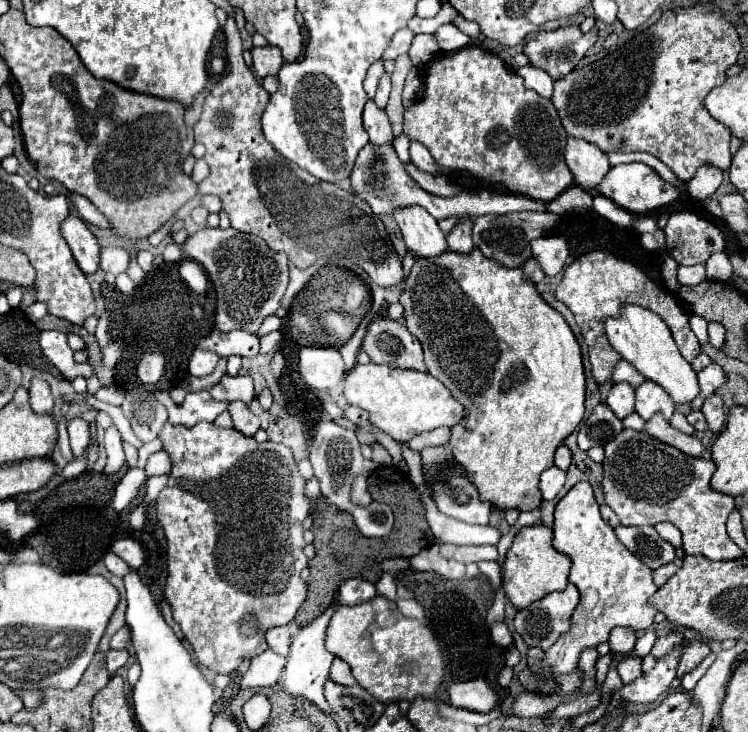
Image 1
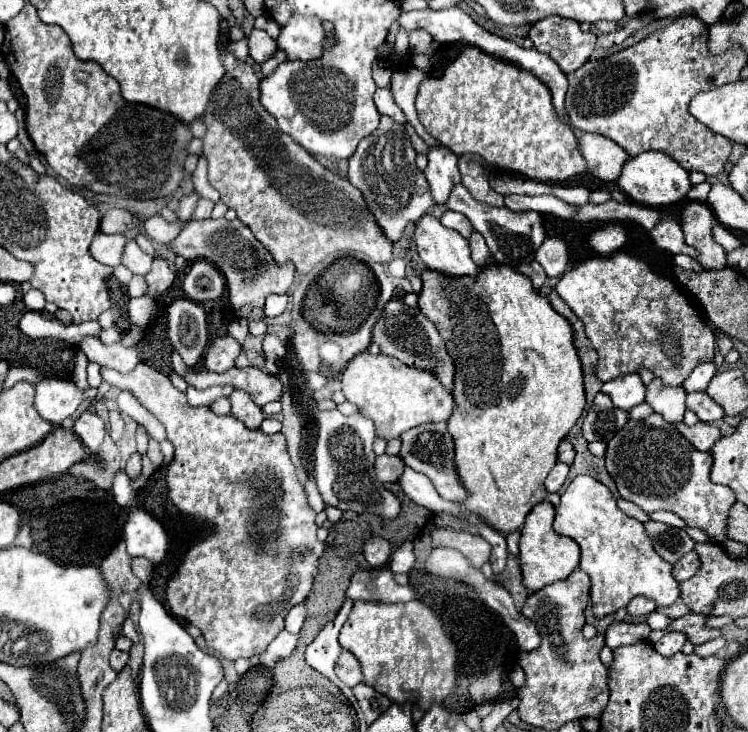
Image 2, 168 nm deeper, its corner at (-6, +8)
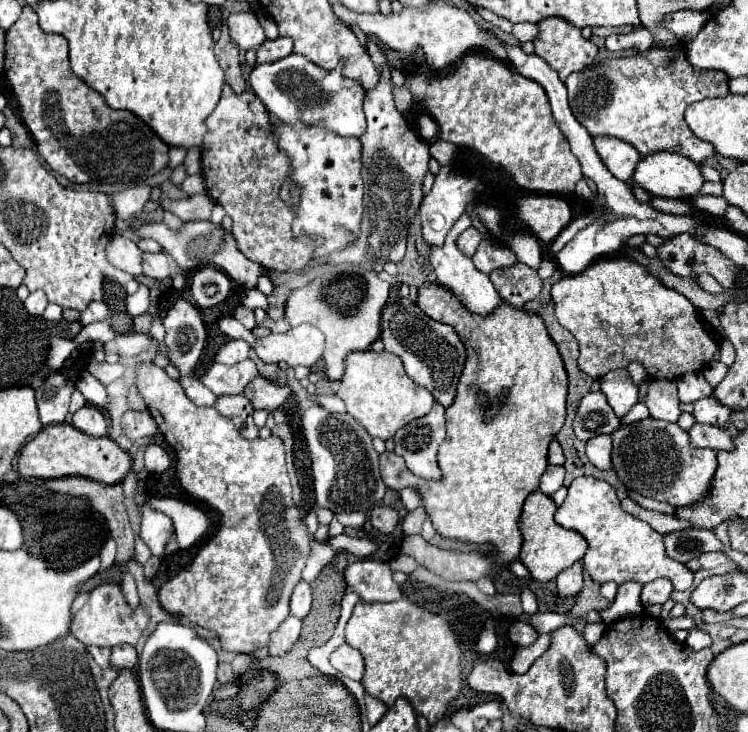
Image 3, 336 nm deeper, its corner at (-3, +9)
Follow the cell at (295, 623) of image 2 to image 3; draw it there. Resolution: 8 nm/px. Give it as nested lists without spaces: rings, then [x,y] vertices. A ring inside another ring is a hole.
[[[302,579],[294,587],[292,601],[290,601],[290,613],[296,617],[306,617],[310,611],[310,605],[312,605],[312,589],[310,589],[310,583]]]

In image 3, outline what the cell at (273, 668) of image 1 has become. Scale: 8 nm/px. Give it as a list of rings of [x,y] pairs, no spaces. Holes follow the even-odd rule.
[[[288,617],[280,629],[276,629],[272,635],[270,635],[270,655],[284,655],[292,649],[292,645],[296,643],[298,635],[300,635],[300,629],[302,629],[302,619],[298,617]]]

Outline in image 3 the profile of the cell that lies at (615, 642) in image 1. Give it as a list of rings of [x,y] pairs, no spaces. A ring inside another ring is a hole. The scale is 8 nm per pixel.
[[[660,577],[660,579],[654,579],[650,583],[644,585],[642,589],[642,603],[644,605],[654,605],[654,603],[664,603],[670,599],[674,587],[672,583],[666,579],[666,577]]]

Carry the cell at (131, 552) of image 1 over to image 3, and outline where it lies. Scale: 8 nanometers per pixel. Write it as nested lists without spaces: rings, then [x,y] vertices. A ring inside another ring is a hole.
[[[144,497],[140,499],[140,509],[142,509],[142,539],[144,543],[150,547],[152,555],[162,557],[164,555],[164,547],[166,541],[172,535],[172,521],[164,515],[164,513],[156,513],[152,511],[146,503]]]

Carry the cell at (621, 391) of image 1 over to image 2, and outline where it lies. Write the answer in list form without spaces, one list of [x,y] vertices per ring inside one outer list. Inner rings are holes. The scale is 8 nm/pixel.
[[[627,374],[625,378],[615,378],[603,384],[603,392],[611,396],[613,404],[623,410],[631,410],[633,406],[645,402],[645,384],[639,374]]]

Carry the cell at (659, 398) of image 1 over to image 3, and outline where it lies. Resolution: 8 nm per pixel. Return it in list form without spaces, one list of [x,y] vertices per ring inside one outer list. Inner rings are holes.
[[[654,379],[650,381],[648,397],[646,397],[646,407],[650,411],[650,417],[662,419],[668,423],[676,423],[680,417],[680,401],[676,395],[676,383],[666,381],[666,379]]]

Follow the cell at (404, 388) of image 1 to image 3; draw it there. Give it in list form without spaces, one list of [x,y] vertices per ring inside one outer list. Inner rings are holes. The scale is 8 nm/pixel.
[[[354,351],[346,357],[346,371],[344,371],[344,377],[340,381],[340,389],[336,393],[344,405],[346,405],[346,411],[372,435],[372,437],[380,437],[380,439],[390,439],[394,437],[394,433],[408,425],[412,419],[418,419],[422,415],[426,415],[426,411],[434,405],[434,397],[430,395],[430,391],[426,391],[424,387],[418,387],[404,371],[404,365],[400,361],[398,355],[394,353],[388,353],[388,351],[382,351],[382,353],[376,353],[376,351]]]

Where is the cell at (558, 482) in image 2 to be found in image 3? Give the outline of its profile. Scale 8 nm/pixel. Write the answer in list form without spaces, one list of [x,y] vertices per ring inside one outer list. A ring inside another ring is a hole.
[[[548,465],[548,469],[542,475],[542,481],[540,481],[540,491],[546,493],[546,495],[556,493],[562,487],[562,483],[564,483],[564,473],[566,473],[564,467]]]

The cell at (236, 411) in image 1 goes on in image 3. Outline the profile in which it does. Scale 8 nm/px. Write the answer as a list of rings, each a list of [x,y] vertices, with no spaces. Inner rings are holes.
[[[222,395],[222,397],[216,399],[214,409],[220,415],[228,417],[236,425],[236,429],[240,431],[242,437],[246,437],[246,439],[258,437],[258,427],[252,421],[254,409],[244,395]]]

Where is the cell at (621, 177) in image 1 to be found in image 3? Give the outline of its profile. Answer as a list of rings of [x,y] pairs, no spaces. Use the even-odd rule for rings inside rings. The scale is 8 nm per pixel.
[[[666,151],[644,157],[632,179],[650,195],[664,199],[694,197],[706,181],[698,163],[684,155],[672,155]]]

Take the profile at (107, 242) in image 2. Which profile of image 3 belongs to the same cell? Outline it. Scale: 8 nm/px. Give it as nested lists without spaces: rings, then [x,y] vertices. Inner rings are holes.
[[[114,235],[110,241],[110,247],[106,247],[106,253],[110,257],[110,263],[114,263],[118,269],[134,277],[142,275],[142,251],[132,239]]]

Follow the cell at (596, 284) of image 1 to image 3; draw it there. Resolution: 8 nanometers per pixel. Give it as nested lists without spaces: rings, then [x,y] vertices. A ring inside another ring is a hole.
[[[626,257],[598,259],[578,275],[564,275],[552,285],[552,301],[558,323],[578,341],[578,367],[592,379],[602,379],[608,371],[622,369],[628,367],[628,363],[638,361],[650,377],[676,381],[682,373],[706,369],[718,349],[716,341],[704,329],[694,305],[674,289],[666,289],[642,265]]]

